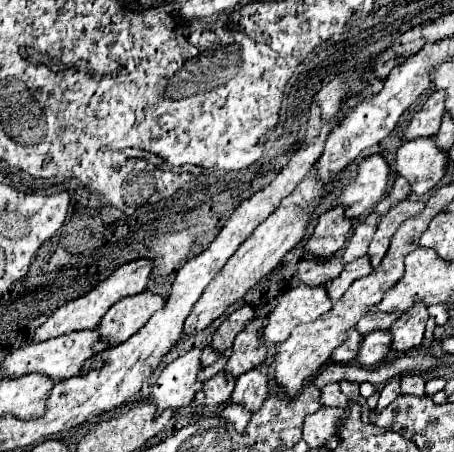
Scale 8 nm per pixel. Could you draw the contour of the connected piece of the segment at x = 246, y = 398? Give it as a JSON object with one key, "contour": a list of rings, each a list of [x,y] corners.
{"contour":[[[250,370],[236,380],[230,404],[242,406],[246,412],[256,412],[268,398],[268,376],[258,370]]]}

